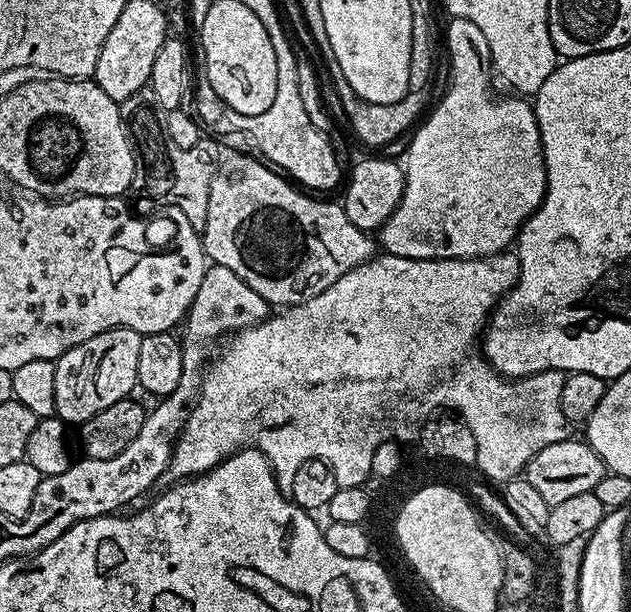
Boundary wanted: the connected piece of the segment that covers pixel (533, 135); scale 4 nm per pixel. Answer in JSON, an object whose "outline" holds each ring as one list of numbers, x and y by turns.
{"outline":[[451,17,448,22,447,53,451,56,451,73,455,78,431,118,429,113,414,130,415,138,405,160,403,198,377,231,378,244,389,257,414,261,494,257,512,248,523,224,537,211,547,193,547,168,532,102,519,95,494,97,489,72,491,48,481,27,464,17]]}

